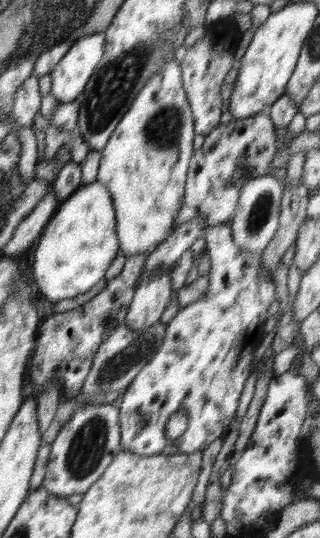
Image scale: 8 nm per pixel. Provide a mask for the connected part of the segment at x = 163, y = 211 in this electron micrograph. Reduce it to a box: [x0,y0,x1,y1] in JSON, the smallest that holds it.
[96,59,195,256]

